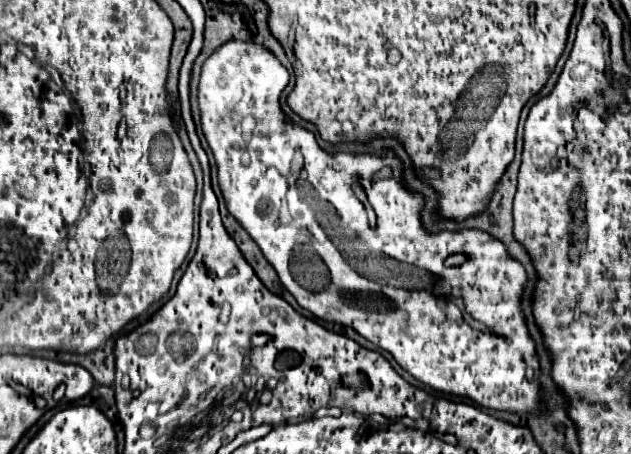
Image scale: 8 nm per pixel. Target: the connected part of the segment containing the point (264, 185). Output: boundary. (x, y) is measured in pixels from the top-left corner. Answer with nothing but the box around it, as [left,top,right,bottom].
[199,41,541,413]

